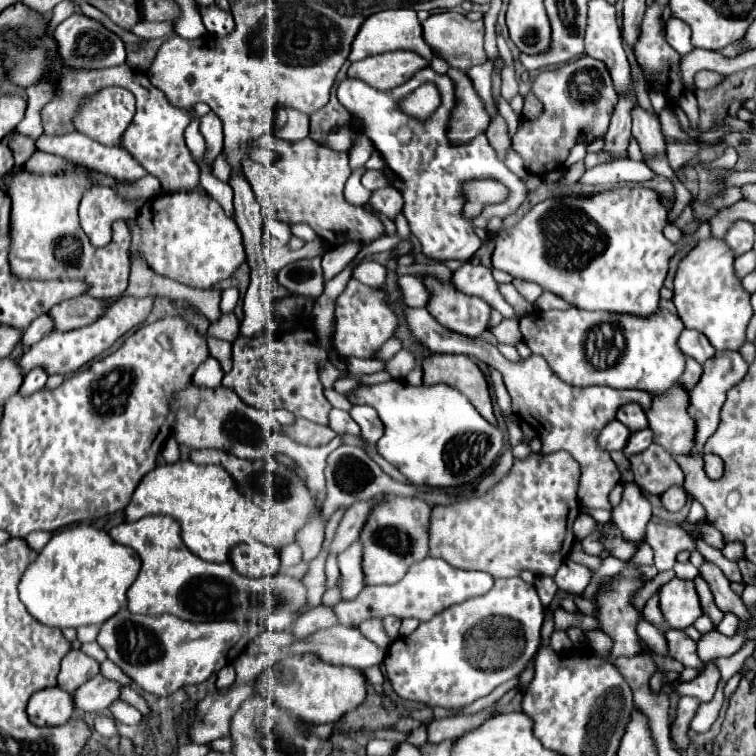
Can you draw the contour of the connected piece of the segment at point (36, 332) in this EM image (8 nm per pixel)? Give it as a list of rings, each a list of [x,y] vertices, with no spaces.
[[[44,314],[44,316],[40,316],[38,320],[34,320],[34,322],[24,330],[22,344],[24,344],[26,348],[30,348],[30,346],[36,344],[38,340],[42,340],[48,332],[52,332],[52,320]]]

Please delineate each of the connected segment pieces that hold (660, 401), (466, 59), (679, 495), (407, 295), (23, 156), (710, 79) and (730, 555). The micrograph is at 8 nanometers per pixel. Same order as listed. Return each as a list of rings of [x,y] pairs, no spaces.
[[[676,384],[664,394],[654,394],[652,408],[648,410],[648,428],[654,432],[654,444],[660,444],[672,456],[688,454],[694,444],[694,420],[688,416],[686,406],[688,406],[688,392]]]
[[[446,10],[446,12],[438,12],[432,14],[426,22],[422,22],[424,28],[424,40],[426,44],[442,54],[450,66],[460,68],[460,70],[468,70],[476,64],[484,64],[488,60],[486,52],[484,52],[484,22],[482,20],[468,20],[462,12],[458,10]]]
[[[672,486],[660,496],[660,500],[668,512],[678,512],[686,504],[686,490],[680,486]]]
[[[400,276],[398,284],[404,292],[404,302],[412,308],[422,308],[430,300],[430,292],[424,286],[424,280],[420,276]]]
[[[12,132],[8,138],[10,138],[10,140],[8,140],[8,146],[10,146],[10,150],[14,152],[16,164],[24,164],[24,162],[32,156],[32,152],[36,150],[34,140],[32,140],[30,136],[16,136],[14,132]]]
[[[700,70],[696,76],[694,76],[694,86],[700,88],[700,90],[708,90],[712,86],[716,86],[718,82],[722,82],[722,74],[716,74],[716,72],[710,72],[710,70]]]
[[[728,542],[726,548],[722,550],[722,554],[728,560],[742,560],[744,558],[744,544],[742,542]]]

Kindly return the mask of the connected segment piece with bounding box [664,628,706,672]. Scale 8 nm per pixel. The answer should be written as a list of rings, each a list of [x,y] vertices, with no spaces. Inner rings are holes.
[[[668,630],[664,632],[664,638],[668,642],[668,654],[676,660],[680,660],[686,668],[696,668],[698,672],[702,672],[706,668],[706,664],[698,658],[696,654],[696,642],[690,640],[682,630]]]

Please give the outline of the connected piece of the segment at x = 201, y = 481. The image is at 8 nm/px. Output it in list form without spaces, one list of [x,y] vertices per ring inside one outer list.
[[[192,460],[156,466],[140,480],[130,504],[124,510],[126,522],[140,520],[150,514],[166,514],[180,522],[182,540],[190,552],[208,562],[226,562],[228,552],[244,542],[250,534],[250,522],[258,516],[260,508],[244,498],[230,474],[220,466],[202,466]]]

